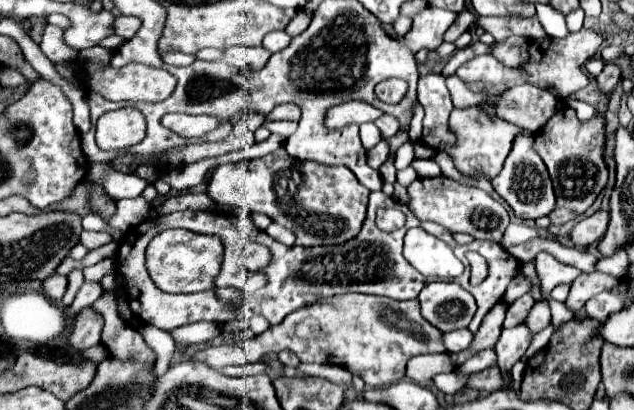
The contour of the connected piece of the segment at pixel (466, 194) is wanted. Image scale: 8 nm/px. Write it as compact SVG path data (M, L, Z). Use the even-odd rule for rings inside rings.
M445 175L439 177L419 177L409 187L409 209L419 221L435 221L453 233L467 233L475 239L487 239L499 243L509 225L507 209L495 201L489 193L475 185L453 181Z

